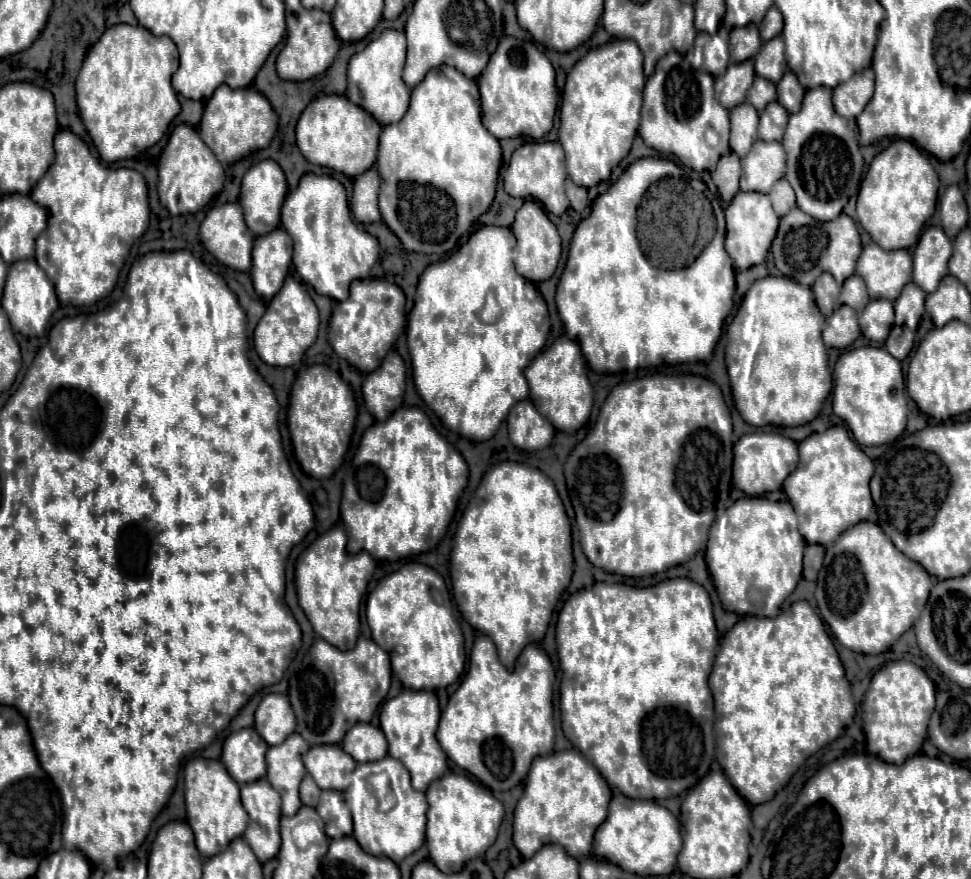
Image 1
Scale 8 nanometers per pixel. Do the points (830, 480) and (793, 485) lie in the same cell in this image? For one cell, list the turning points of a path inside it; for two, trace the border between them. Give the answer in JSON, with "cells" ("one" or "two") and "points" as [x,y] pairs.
{"cells":"one","points":[[799,478]]}

